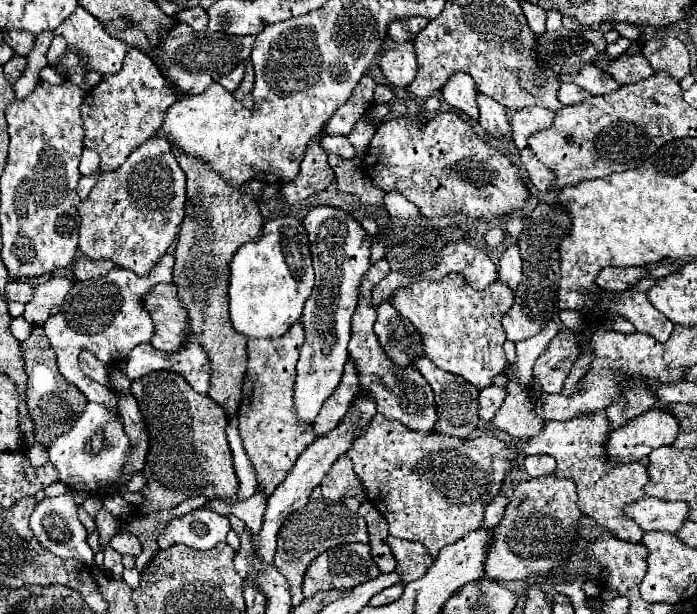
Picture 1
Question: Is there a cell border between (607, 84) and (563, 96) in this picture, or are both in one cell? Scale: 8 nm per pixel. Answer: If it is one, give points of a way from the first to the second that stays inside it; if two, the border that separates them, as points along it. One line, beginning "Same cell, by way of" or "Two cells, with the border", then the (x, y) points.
Two cells, with the border (574, 83), (580, 86), (580, 88), (587, 90), (591, 95)

